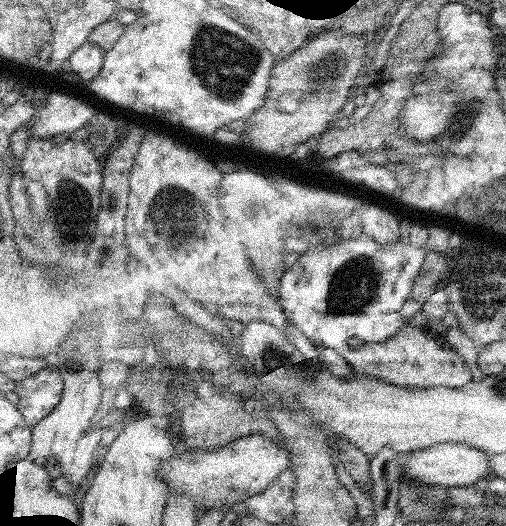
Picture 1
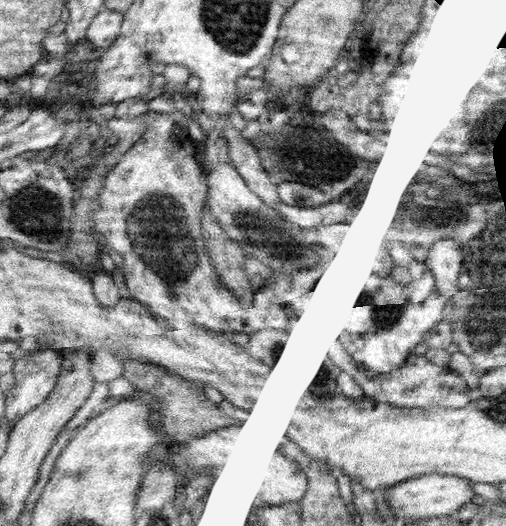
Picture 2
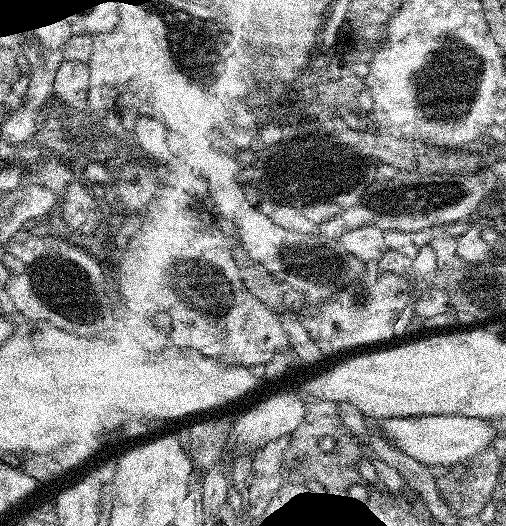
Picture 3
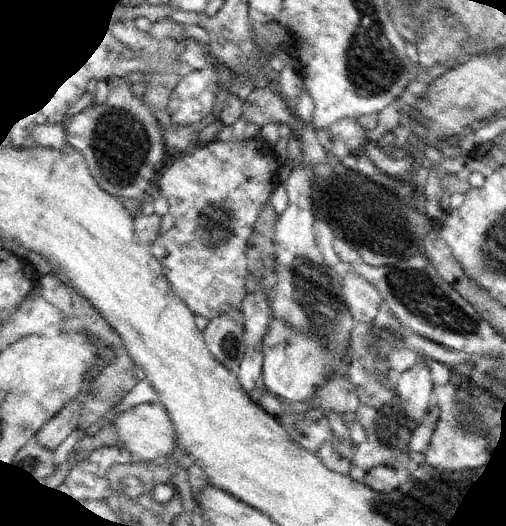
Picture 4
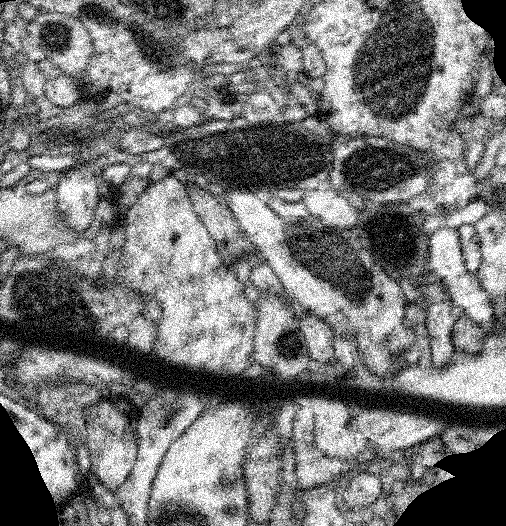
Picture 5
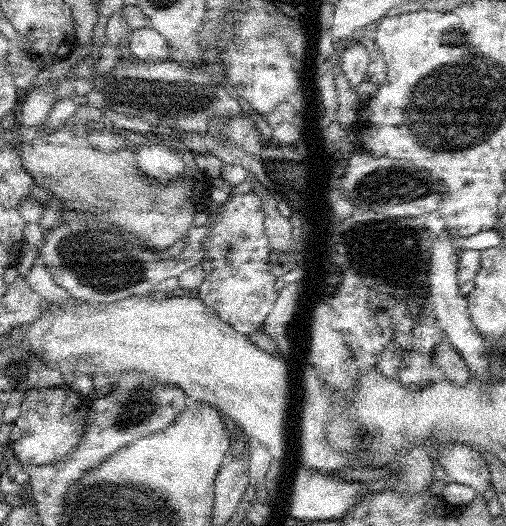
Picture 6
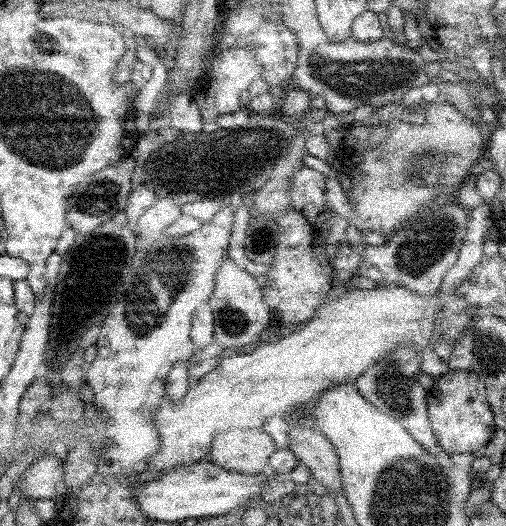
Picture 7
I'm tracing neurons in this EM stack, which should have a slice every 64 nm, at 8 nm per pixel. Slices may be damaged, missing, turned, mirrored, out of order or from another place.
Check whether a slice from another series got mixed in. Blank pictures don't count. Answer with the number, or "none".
none

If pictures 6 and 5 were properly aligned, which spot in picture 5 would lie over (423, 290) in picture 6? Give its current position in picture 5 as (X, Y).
(434, 275)

